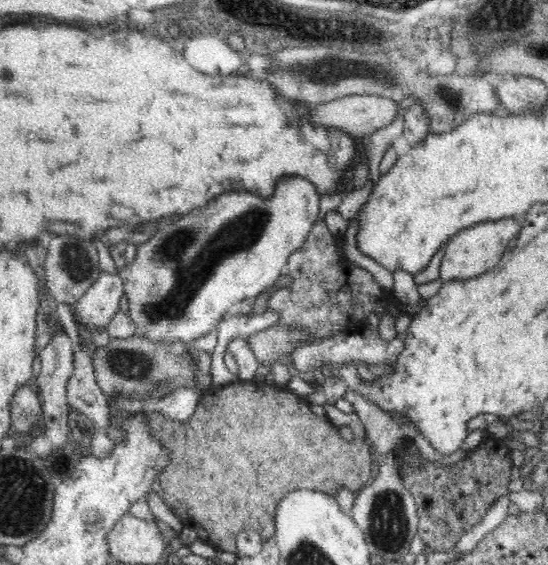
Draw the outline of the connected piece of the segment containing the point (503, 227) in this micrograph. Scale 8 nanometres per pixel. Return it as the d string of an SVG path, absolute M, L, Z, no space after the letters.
M505 218L497 221L484 221L457 232L444 245L445 255L441 259L439 277L443 282L468 280L485 273L487 269L493 269L493 265L497 265L499 257L502 258L509 249L509 241L513 237L517 237L520 231L521 224L513 218Z

